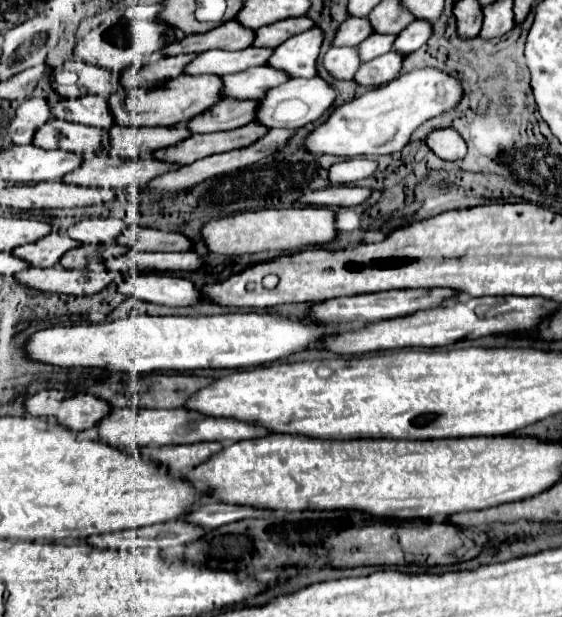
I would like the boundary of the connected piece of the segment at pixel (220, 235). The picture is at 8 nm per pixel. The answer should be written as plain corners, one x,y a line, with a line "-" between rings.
292,207
292,209
260,209
212,219
202,227
202,235
210,251
222,255
246,255
260,251
298,253
302,247
324,247
338,237
336,215
328,207

